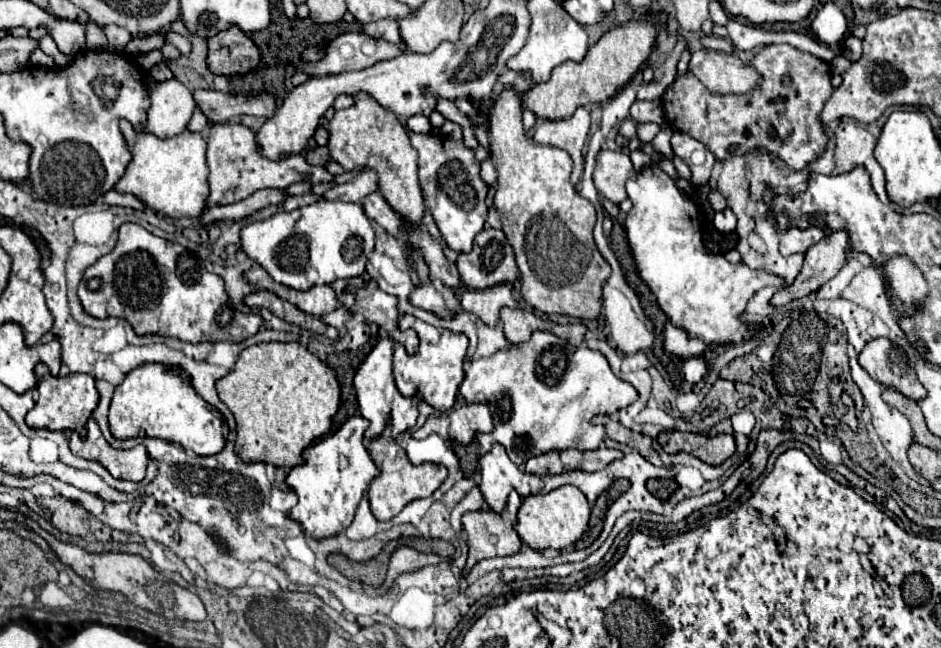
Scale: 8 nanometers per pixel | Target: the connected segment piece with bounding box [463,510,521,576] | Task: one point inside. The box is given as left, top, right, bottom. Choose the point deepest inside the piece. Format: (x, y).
(488, 536)

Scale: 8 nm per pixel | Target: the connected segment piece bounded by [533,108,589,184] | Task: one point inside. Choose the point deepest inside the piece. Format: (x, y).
(570, 134)

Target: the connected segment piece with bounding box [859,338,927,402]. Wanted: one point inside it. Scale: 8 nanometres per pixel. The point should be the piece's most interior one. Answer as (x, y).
(886, 362)

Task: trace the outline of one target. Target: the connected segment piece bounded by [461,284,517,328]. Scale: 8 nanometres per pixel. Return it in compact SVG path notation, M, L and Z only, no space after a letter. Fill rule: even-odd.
M505 284L491 286L485 290L465 290L461 296L461 310L475 314L483 324L495 326L499 320L499 310L503 306L515 308L517 302Z

